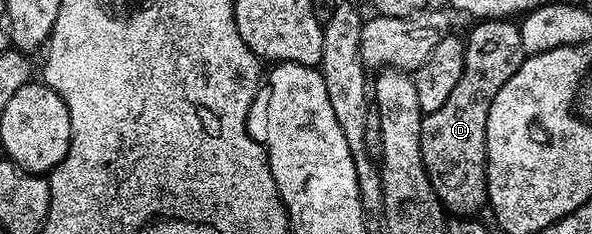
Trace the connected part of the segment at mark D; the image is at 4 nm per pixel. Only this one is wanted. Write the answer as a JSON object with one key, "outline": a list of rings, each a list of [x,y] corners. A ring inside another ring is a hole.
{"outline":[[[487,18],[465,36],[465,66],[461,82],[453,86],[445,106],[424,115],[421,158],[429,182],[444,209],[455,218],[475,218],[487,204],[487,119],[497,90],[517,74],[525,53],[518,23],[507,18]]]}

